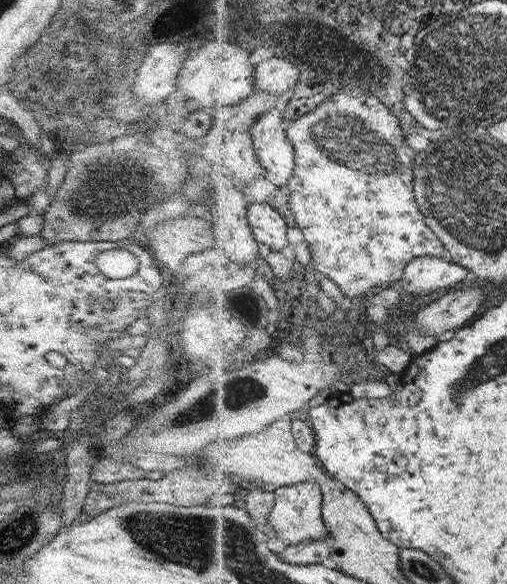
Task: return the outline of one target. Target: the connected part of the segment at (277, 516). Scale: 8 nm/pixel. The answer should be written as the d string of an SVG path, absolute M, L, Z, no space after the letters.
M317 481L295 484L293 488L281 488L279 500L271 513L271 524L280 534L286 546L296 545L303 541L324 539L330 534L329 527L324 520L324 502L326 496L322 484Z

